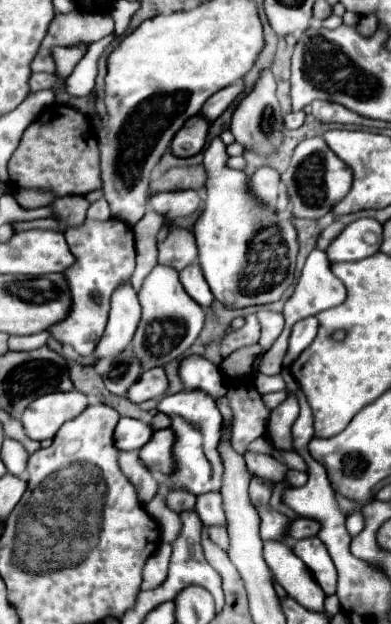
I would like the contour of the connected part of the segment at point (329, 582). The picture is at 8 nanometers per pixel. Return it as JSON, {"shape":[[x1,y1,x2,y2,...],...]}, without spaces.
{"shape":[[319,537,299,539,297,543,293,543,293,551,313,571,321,589,327,595,333,595,335,585,337,585,337,571,335,571,335,565,333,565,325,545,319,541]]}

